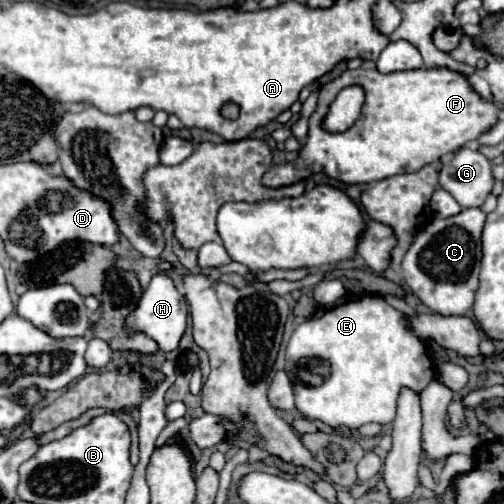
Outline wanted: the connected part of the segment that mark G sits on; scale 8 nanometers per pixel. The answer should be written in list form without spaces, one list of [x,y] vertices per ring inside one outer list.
[[[461,147],[447,163],[443,163],[443,167],[439,171],[439,185],[443,189],[447,189],[459,201],[461,207],[481,207],[493,189],[491,161],[477,149]]]

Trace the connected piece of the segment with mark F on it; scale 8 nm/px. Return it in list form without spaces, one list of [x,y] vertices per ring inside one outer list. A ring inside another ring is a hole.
[[[363,61],[359,69],[347,69],[337,79],[325,83],[319,91],[319,101],[315,113],[309,117],[309,133],[305,139],[305,145],[299,151],[299,157],[291,163],[273,165],[263,177],[261,183],[265,187],[283,187],[297,183],[299,179],[311,177],[313,173],[325,173],[341,183],[355,185],[355,183],[371,183],[381,181],[385,177],[393,177],[397,173],[413,173],[421,167],[441,159],[447,153],[455,153],[463,143],[477,139],[483,131],[487,131],[497,121],[499,109],[479,97],[467,83],[467,79],[455,71],[449,69],[413,69],[413,71],[395,71],[395,73],[379,73],[375,69],[373,61]],[[349,85],[359,85],[365,91],[365,101],[359,119],[351,129],[345,133],[325,133],[321,129],[321,119],[325,117],[329,103],[335,99],[335,95]]]

